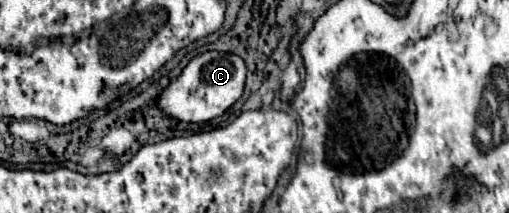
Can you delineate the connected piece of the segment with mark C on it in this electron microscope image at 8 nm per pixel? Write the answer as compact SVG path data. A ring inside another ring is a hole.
M204 52L188 62L182 74L170 82L170 86L162 92L158 106L170 118L182 122L207 122L221 116L242 96L246 82L246 64L236 54L220 54L220 52Z

